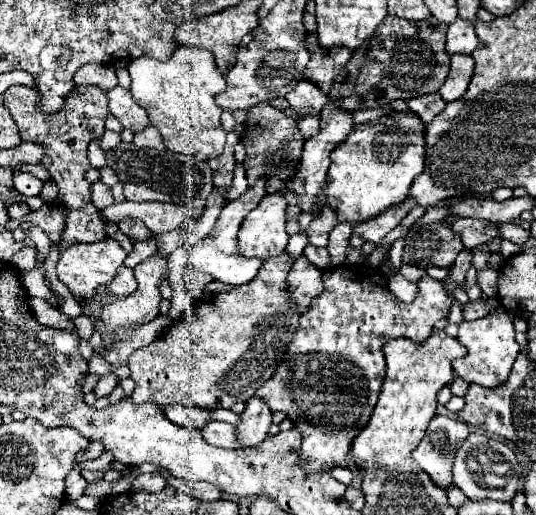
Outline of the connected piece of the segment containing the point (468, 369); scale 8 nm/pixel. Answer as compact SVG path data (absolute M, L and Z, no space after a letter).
M498 308L496 312L492 312L480 320L472 320L472 322L464 320L458 330L458 340L468 348L466 356L452 362L456 374L462 380L474 382L474 384L480 384L486 388L496 388L508 380L508 376L512 372L512 364L520 352L520 346L516 342L516 334L514 334L512 316L508 312Z

